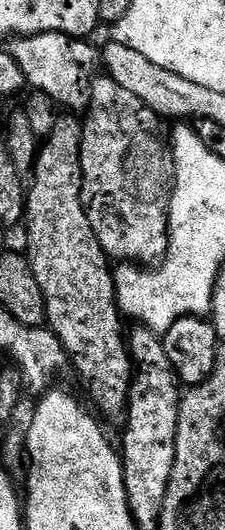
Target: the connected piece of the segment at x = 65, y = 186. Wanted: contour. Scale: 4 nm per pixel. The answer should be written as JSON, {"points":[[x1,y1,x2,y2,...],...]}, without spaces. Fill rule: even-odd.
{"points":[[66,116,70,118,58,118,54,122,54,126,45,142,41,145,37,159,35,161,32,176,34,182,31,181,29,190,27,191,26,200,26,216,24,219,24,231,26,230,26,242,30,245,28,249,28,257,32,264,32,272,36,272,36,280,40,283,40,288,44,292,44,304,46,305,46,320,48,328,60,340,60,344,66,349,66,356,69,365,74,366,76,373,82,377,82,382,86,385,86,390,90,393,92,401,98,405,97,413,103,419,107,418,110,422,125,423,126,408,130,405,130,384,132,381,132,359,128,349,128,338,122,334,123,315,118,309,118,297,116,296,116,288,114,287,114,270,112,269,111,259,106,253,106,249,100,244,100,240,96,236,96,232,92,232,92,220,88,220,86,209,82,203,82,165,80,164,80,152,82,151,82,122,77,117]]}

